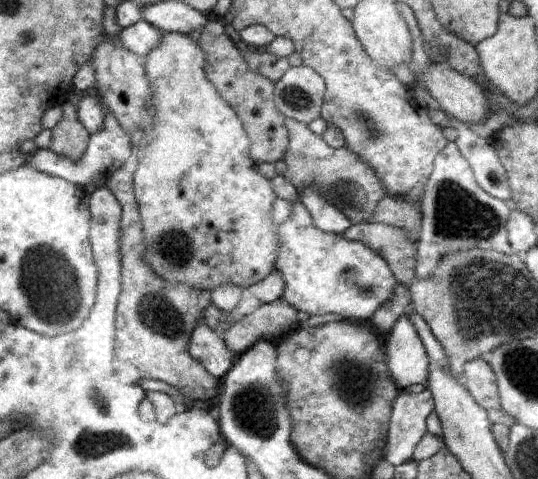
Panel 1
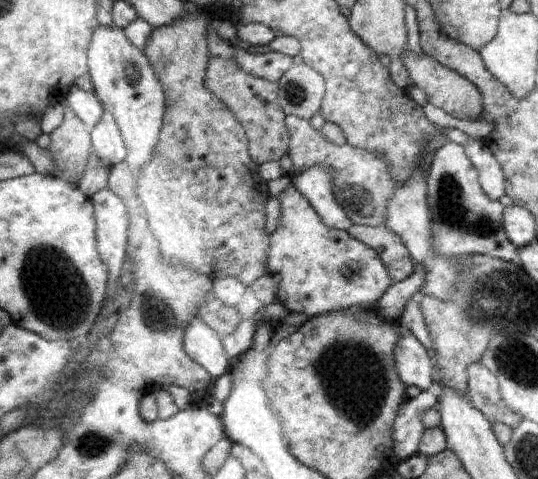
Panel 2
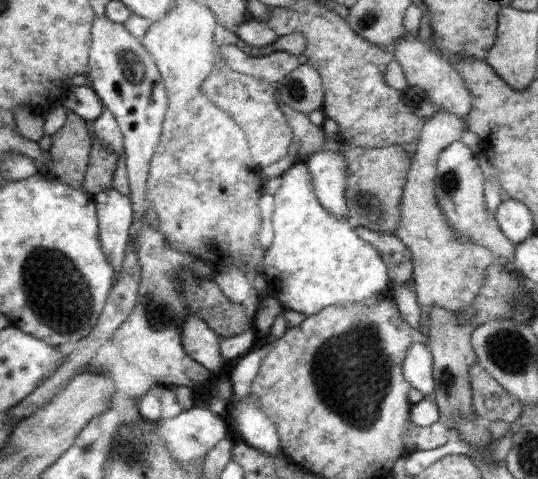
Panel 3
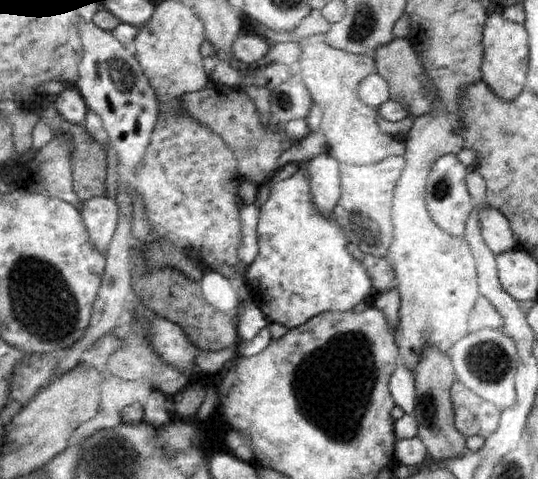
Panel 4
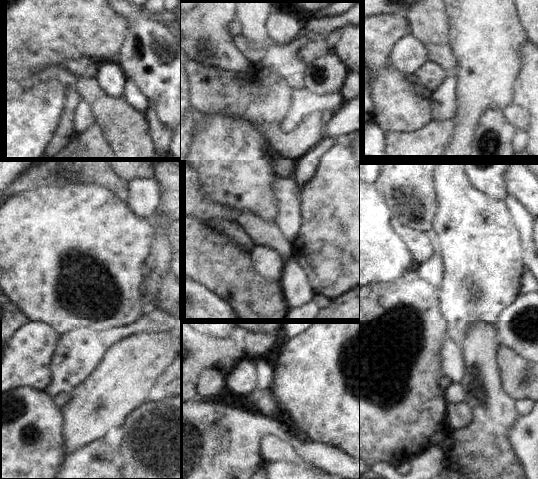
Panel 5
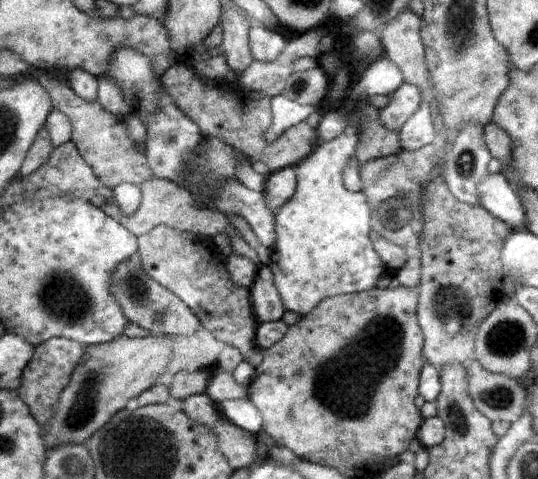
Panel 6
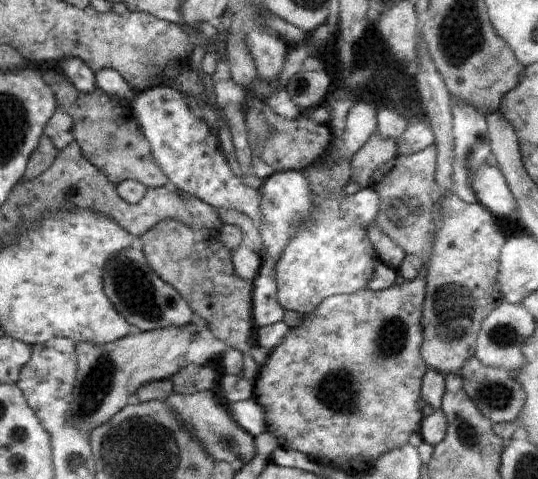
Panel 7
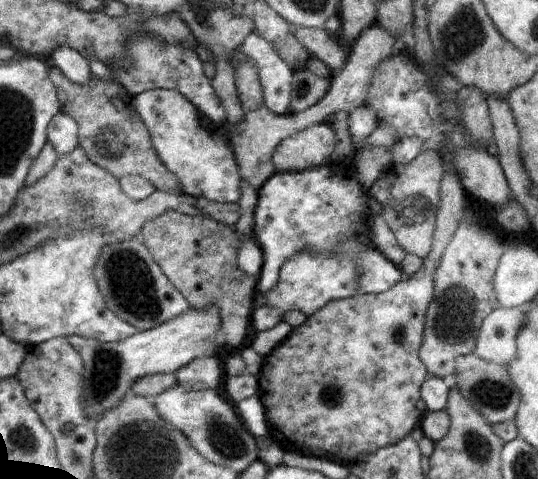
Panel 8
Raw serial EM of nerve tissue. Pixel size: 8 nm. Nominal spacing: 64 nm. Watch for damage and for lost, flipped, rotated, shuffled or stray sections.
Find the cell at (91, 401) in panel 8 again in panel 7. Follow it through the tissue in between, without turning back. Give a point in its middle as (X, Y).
(109, 373)

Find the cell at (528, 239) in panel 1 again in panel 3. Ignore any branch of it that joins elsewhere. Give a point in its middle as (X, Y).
(515, 219)

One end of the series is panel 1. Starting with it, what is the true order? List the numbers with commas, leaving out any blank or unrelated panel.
1, 2, 3, 4, 5, 6, 7, 8

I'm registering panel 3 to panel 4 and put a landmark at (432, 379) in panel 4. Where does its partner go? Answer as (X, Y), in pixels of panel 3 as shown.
(451, 363)

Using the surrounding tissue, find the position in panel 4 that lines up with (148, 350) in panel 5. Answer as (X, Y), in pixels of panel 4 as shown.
(103, 372)

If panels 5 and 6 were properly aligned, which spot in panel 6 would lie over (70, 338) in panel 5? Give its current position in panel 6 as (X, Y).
(44, 349)

